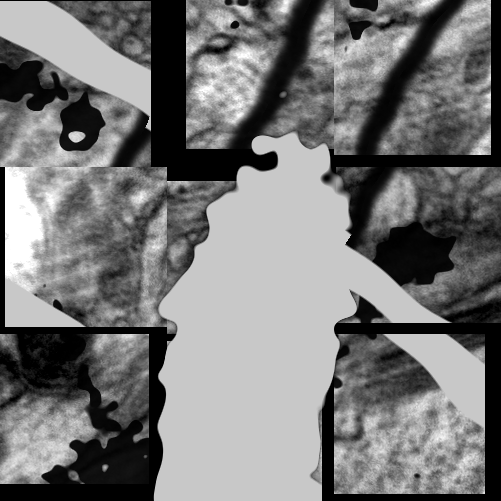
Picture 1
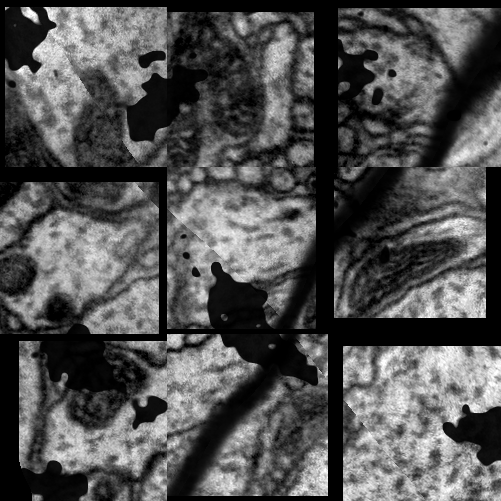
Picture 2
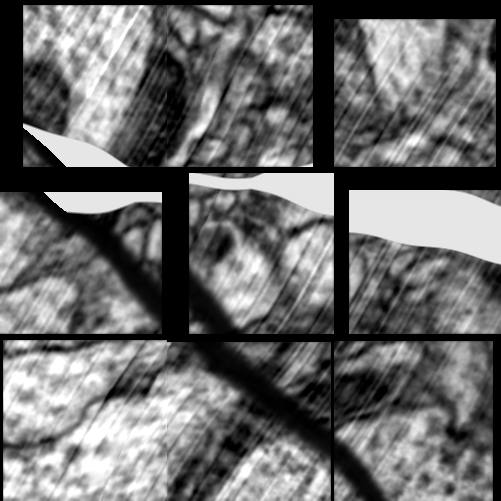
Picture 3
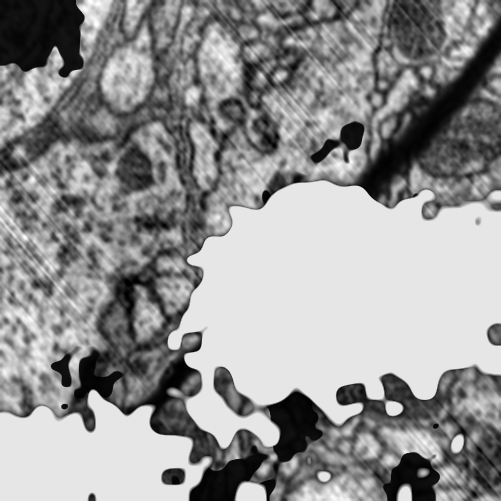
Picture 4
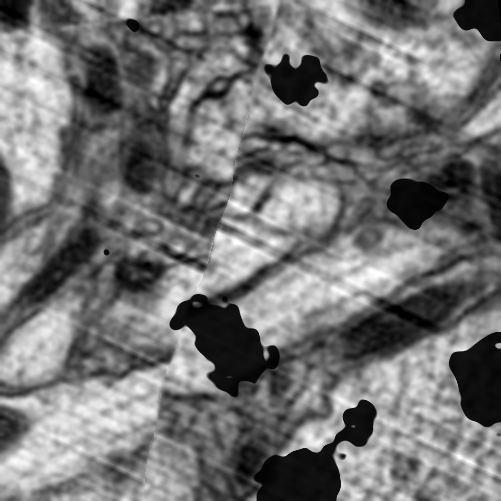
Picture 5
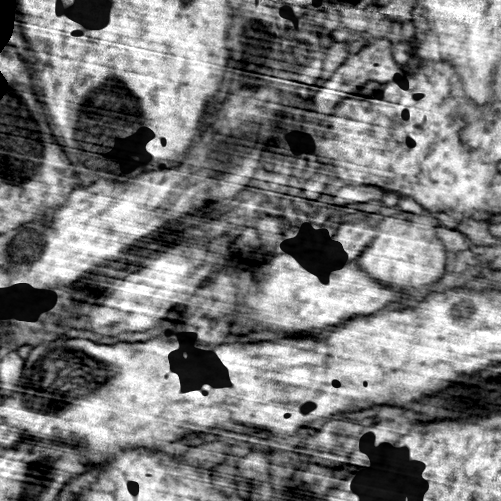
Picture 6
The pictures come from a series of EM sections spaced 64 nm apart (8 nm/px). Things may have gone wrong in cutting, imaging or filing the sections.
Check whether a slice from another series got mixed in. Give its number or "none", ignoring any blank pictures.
4

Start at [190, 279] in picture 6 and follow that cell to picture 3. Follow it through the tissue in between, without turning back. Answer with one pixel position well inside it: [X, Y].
[26, 328]

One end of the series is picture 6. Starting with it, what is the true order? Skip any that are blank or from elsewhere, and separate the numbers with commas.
6, 5, 1, 2, 3

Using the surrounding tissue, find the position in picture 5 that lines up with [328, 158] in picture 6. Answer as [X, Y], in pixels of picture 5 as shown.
[194, 164]

